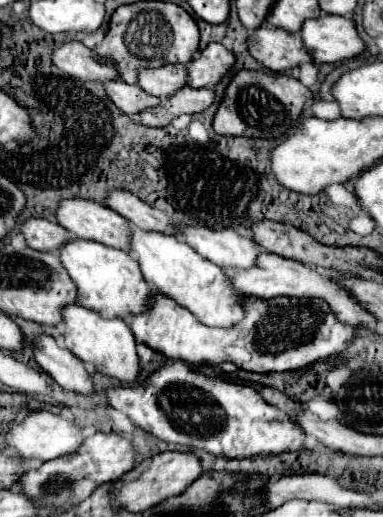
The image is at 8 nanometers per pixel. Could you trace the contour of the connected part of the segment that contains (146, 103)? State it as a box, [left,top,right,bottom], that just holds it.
[104,81,160,117]

